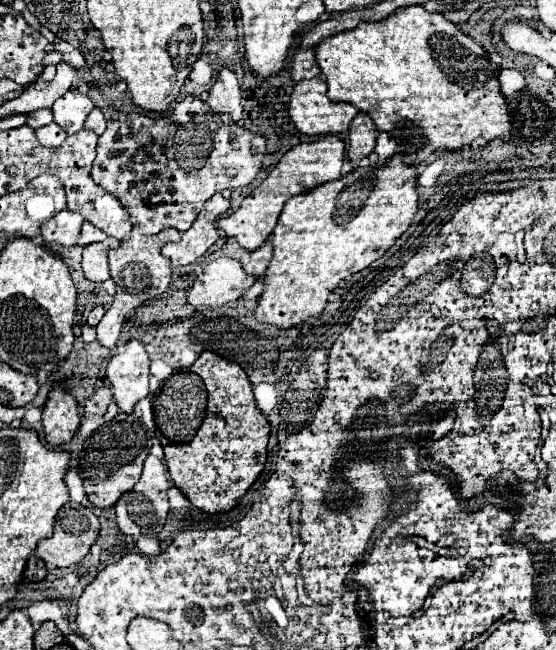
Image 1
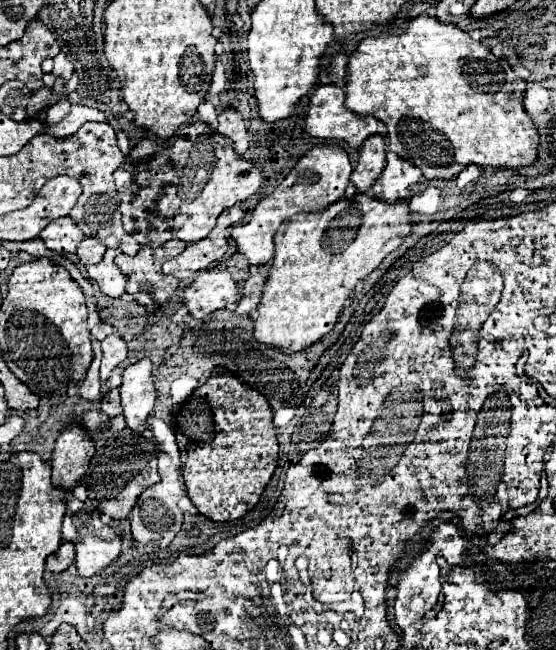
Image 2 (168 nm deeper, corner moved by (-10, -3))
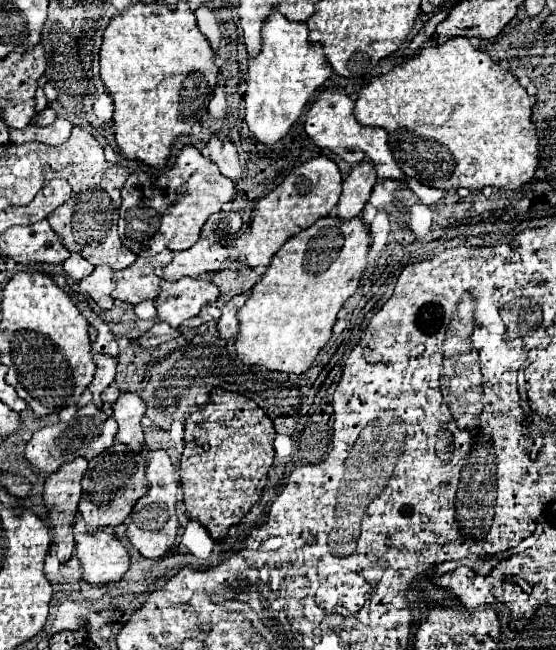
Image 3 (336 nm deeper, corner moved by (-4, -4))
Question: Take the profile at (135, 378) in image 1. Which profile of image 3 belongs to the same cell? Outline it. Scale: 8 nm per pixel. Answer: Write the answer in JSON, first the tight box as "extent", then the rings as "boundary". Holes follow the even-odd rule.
{"extent":[114,393,146,453],"boundary":[[[124,393],[116,403],[114,403],[114,419],[118,423],[118,443],[124,443],[128,451],[138,453],[144,447],[144,435],[140,427],[140,419],[146,411],[146,403],[134,395],[134,393]]]}

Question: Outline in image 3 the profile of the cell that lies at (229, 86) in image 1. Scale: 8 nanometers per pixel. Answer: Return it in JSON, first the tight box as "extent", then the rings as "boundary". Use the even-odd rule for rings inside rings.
{"extent":[208,135,242,181],"boundary":[[[218,135],[212,137],[208,143],[208,157],[210,161],[220,169],[222,175],[238,181],[242,177],[242,169],[238,163],[238,153],[236,147],[232,145],[232,141],[226,135]]]}

